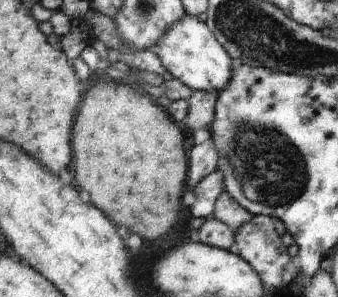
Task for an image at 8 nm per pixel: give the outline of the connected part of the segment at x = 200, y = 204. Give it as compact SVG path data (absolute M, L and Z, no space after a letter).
M218 169L212 176L208 176L196 190L191 193L188 202L188 213L192 217L200 218L215 216L217 202L227 190L226 176Z

